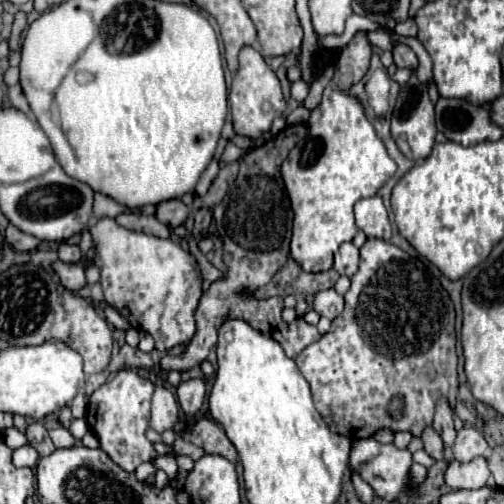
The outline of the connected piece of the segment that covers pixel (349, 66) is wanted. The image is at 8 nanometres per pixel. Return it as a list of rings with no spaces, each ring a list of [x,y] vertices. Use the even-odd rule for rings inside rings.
[[[359,31],[355,37],[339,51],[337,67],[335,67],[335,85],[341,91],[347,91],[353,83],[361,81],[369,69],[371,61],[371,43],[367,41],[367,33]]]

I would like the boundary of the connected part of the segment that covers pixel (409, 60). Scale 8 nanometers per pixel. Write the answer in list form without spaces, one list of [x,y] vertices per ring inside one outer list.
[[[395,45],[393,47],[393,57],[395,57],[395,65],[399,69],[411,69],[413,73],[417,71],[417,55],[407,47],[407,45]]]

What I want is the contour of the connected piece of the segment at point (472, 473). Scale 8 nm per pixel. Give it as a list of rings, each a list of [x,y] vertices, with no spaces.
[[[475,457],[469,463],[451,461],[445,471],[445,483],[457,491],[457,489],[479,489],[487,485],[491,477],[491,471],[487,467],[485,457]]]

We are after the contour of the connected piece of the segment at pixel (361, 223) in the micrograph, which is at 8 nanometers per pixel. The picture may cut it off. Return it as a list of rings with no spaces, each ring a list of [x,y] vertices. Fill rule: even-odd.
[[[379,195],[357,201],[355,219],[357,219],[357,227],[361,231],[365,231],[367,237],[375,237],[375,239],[383,239],[383,241],[391,239],[389,215],[387,215],[387,209]]]

